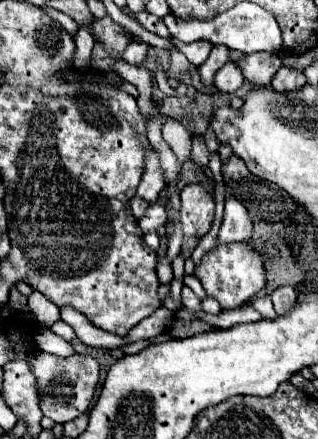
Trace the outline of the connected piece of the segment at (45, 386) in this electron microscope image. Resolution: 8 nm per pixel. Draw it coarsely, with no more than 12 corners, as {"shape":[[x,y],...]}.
{"shape":[[31,355],[41,409],[55,423],[85,413],[99,383],[93,357]]}

